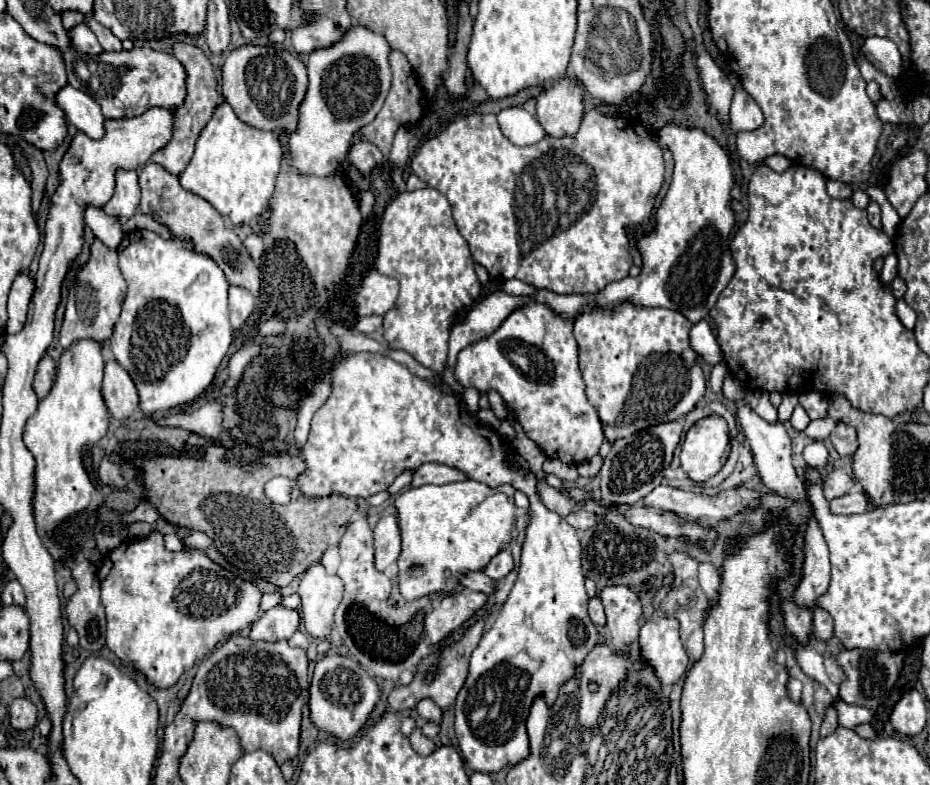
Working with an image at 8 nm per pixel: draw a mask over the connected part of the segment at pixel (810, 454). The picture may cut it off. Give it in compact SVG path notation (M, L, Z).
M812 442L804 448L804 462L810 466L824 466L828 462L828 448L822 442Z

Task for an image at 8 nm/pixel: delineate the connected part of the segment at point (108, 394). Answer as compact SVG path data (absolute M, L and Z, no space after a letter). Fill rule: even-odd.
M114 358L106 362L102 396L106 400L108 412L118 420L126 420L128 416L132 416L134 408L138 406L138 390L130 374Z

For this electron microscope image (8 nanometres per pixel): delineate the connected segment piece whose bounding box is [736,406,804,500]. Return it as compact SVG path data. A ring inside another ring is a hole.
M738 406L736 408L736 418L738 418L738 424L742 426L742 432L746 434L748 442L750 442L750 448L754 452L754 464L756 464L758 474L764 480L764 484L768 488L772 488L774 492L782 494L782 496L788 496L788 498L794 498L794 500L804 498L804 486L802 486L800 478L796 476L796 470L792 466L790 438L786 434L784 424L782 422L778 422L778 424L764 422L750 406Z

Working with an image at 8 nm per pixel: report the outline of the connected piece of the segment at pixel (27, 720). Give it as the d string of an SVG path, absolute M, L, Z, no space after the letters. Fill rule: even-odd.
M16 698L10 704L10 724L16 730L28 730L34 728L38 720L38 708L30 698Z

